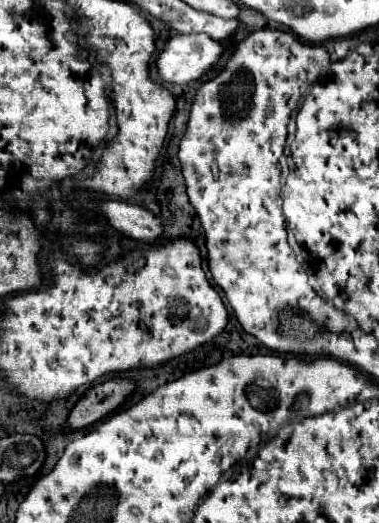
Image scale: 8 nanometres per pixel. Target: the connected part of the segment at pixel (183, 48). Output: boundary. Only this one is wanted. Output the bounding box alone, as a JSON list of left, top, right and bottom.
[155,33,223,85]

